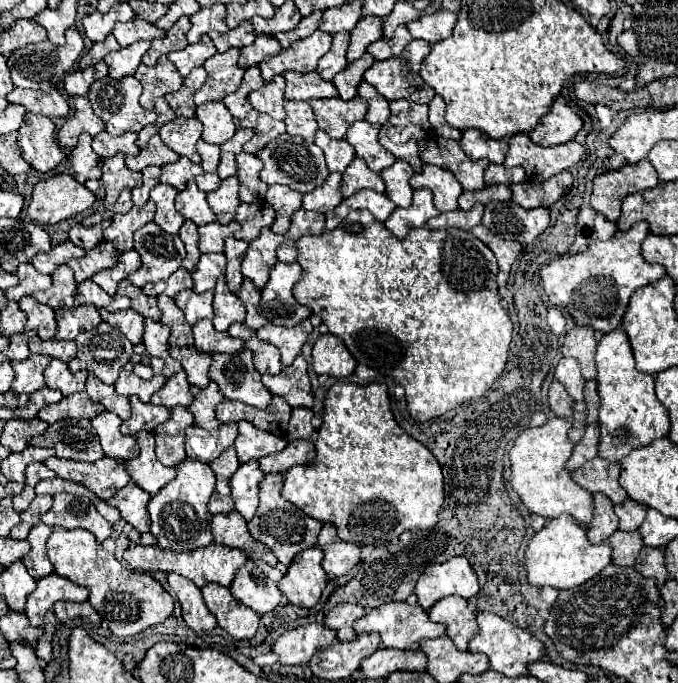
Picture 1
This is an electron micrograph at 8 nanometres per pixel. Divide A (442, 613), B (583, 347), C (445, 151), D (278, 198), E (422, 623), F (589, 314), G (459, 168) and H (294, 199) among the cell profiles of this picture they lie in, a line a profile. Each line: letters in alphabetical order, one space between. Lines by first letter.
A
B
C G
D H
E
F

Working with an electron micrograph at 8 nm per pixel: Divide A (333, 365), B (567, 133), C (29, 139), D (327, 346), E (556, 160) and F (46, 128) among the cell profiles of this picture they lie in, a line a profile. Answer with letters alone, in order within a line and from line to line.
A D
B
C F
E

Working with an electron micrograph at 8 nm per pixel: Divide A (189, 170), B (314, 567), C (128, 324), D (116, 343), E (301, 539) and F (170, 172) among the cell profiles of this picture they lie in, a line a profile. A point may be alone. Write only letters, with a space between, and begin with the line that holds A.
A F
B
C
D
E

